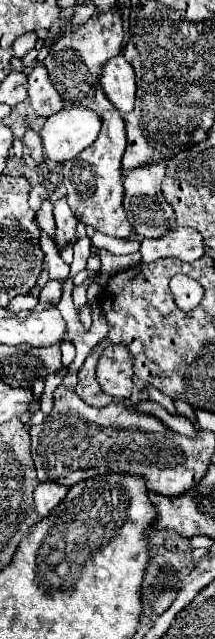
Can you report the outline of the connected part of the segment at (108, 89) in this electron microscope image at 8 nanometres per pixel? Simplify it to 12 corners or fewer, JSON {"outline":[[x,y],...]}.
{"outline":[[122,55],[102,69],[104,93],[122,115],[134,107],[134,69]]}

